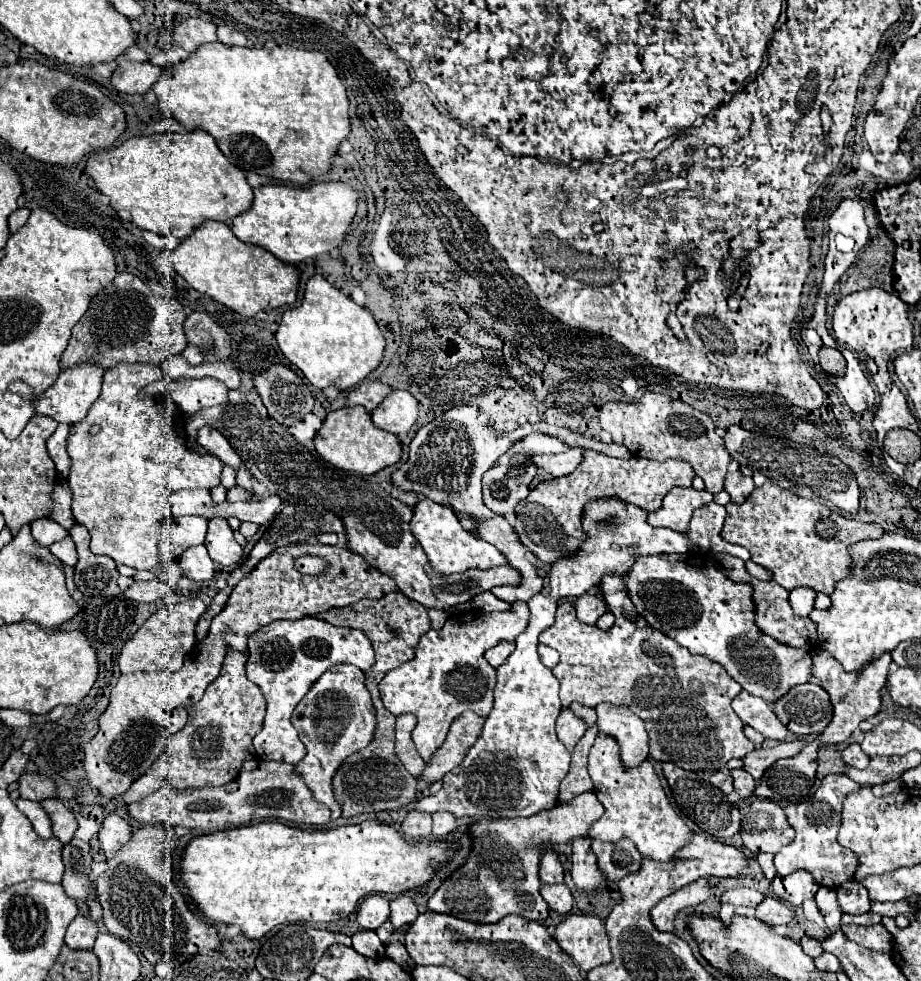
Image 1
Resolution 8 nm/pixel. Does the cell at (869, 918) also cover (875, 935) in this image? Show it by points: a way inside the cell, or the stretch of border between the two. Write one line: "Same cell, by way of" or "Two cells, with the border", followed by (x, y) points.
Two cells, with the border (842, 924), (857, 924), (862, 926), (871, 926), (881, 921)

